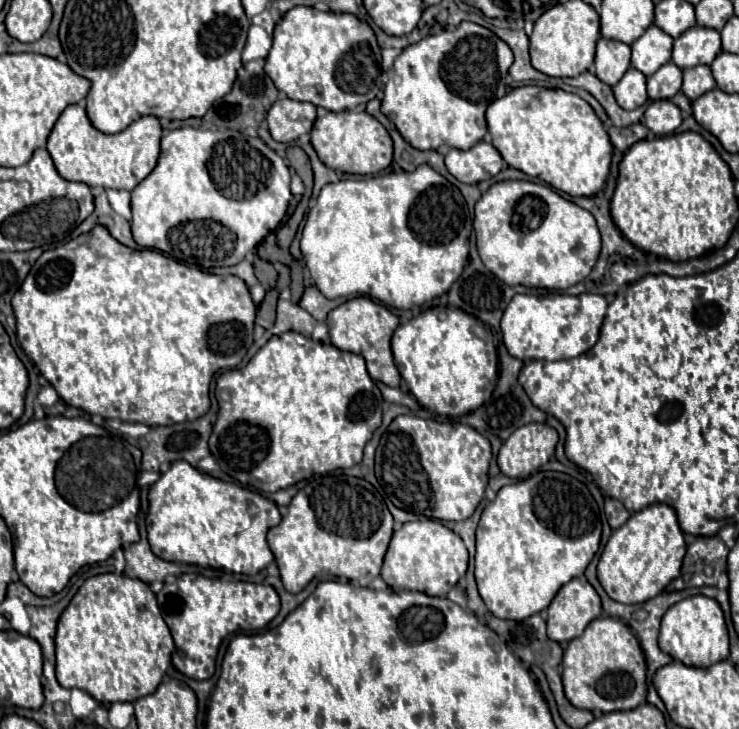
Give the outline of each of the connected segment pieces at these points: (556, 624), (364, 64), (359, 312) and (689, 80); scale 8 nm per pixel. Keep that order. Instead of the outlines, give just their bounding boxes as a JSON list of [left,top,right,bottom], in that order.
[[547,576,601,644],[265,6,381,112],[325,296,401,386],[683,66,715,100]]

